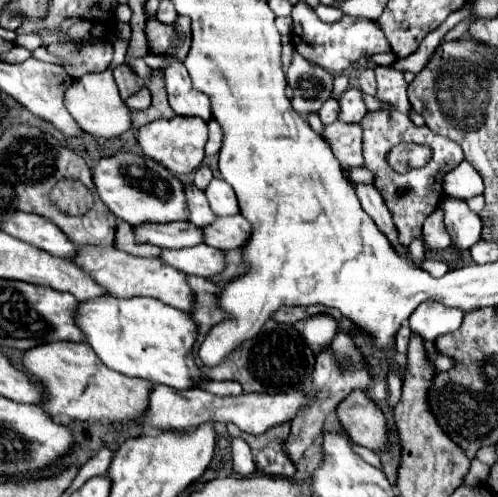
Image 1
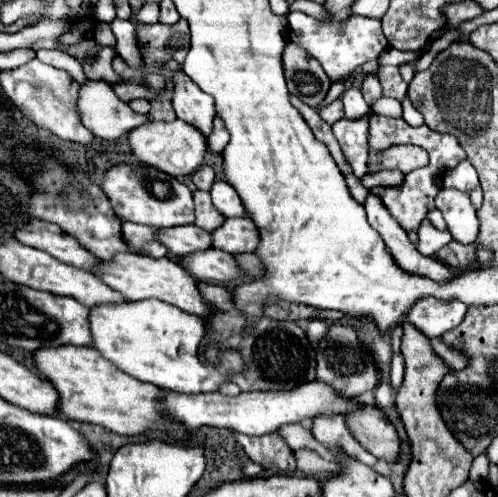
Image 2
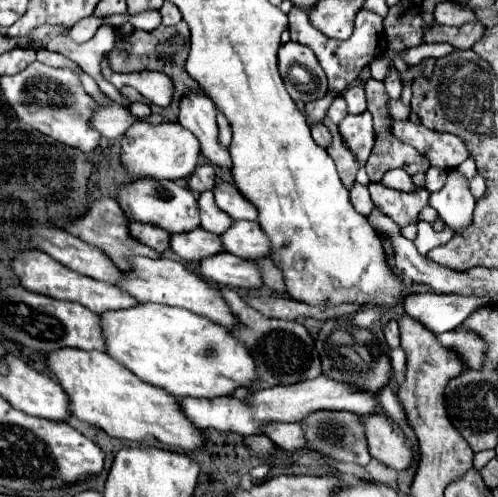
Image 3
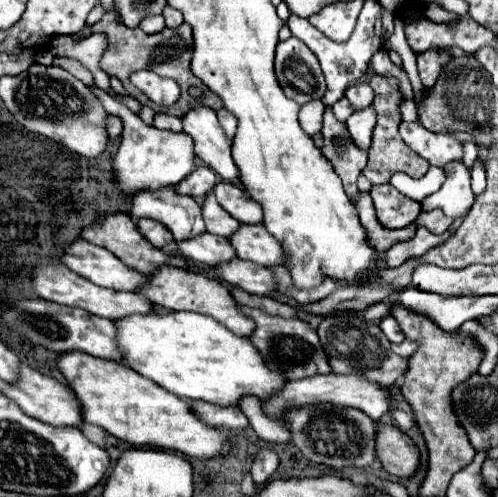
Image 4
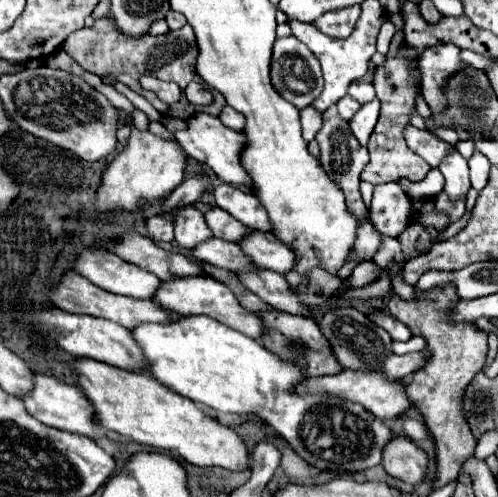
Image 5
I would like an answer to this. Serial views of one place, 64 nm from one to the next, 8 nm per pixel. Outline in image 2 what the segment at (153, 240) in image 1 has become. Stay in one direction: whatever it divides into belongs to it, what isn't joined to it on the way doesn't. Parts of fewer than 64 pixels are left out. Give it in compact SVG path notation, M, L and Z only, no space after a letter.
M180 226L180 228L162 228L158 230L160 242L168 248L168 252L176 258L188 256L192 252L214 248L210 232L204 232L198 226Z

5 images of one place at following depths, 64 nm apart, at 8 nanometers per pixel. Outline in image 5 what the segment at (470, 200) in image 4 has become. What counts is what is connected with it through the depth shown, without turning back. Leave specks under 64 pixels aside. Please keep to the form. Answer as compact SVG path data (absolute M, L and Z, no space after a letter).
M452 148L452 152L448 152L448 156L440 162L438 170L442 172L442 176L446 180L444 192L448 192L450 200L466 198L466 192L470 190L468 162L462 158L462 154L456 148Z

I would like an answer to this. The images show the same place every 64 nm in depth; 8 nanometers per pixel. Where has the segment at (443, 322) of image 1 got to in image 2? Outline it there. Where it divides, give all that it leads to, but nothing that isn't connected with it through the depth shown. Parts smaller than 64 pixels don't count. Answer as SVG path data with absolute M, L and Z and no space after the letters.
M426 296L424 300L412 304L406 314L406 320L414 324L420 332L424 332L428 338L436 338L456 328L464 320L466 310L468 306L460 300L444 302L436 300L434 296Z

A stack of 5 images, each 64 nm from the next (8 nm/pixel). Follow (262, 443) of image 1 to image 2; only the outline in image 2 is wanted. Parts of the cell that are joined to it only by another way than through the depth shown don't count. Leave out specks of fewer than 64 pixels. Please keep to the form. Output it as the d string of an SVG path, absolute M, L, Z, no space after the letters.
M234 432L236 442L244 448L248 458L264 468L268 468L272 462L286 472L292 472L296 468L296 460L292 450L286 446L286 442L278 434L268 434L260 438L250 438L250 436L240 436Z

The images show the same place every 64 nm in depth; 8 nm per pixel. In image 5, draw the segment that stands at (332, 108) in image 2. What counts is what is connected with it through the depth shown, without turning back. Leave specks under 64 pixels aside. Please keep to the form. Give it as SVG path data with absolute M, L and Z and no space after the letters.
M346 94L344 98L340 98L336 106L338 106L338 112L340 112L340 116L342 116L344 120L352 120L352 116L362 108L362 106L360 106L356 100L352 100L352 96L348 96L348 94Z

